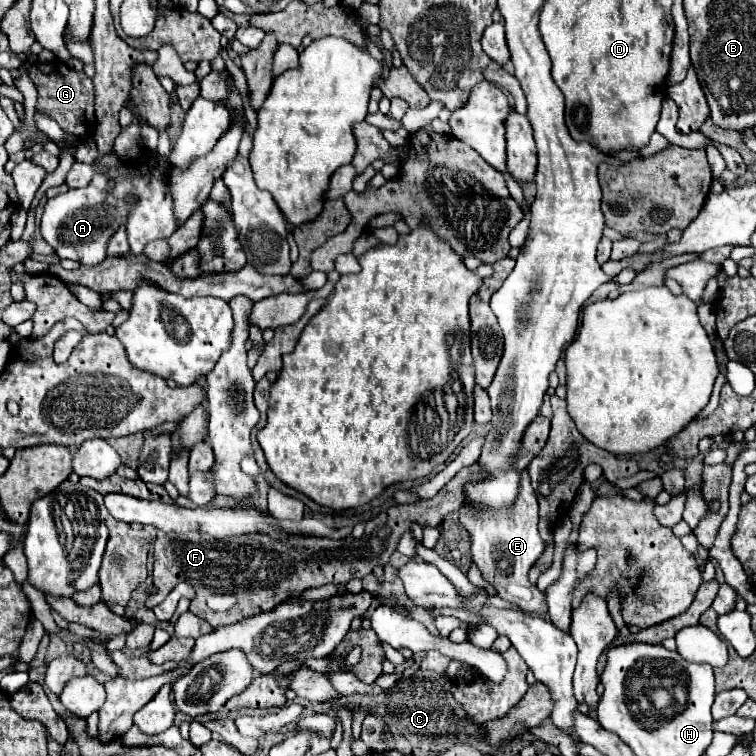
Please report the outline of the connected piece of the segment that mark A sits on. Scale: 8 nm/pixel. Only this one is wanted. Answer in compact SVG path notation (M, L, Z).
M94 176L88 186L68 190L66 194L58 194L46 202L40 220L40 234L54 248L60 260L68 258L86 266L96 266L106 258L110 234L114 234L130 214L130 206L126 206L122 198L114 198L110 190L114 190L114 186L110 186L108 178Z

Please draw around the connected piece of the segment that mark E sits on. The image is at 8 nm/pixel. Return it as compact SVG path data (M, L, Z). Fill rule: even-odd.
M528 470L520 472L518 498L510 508L506 510L474 508L470 502L464 502L458 508L458 518L460 524L472 536L472 560L480 568L484 580L498 590L498 596L512 604L518 604L528 612L544 616L548 606L544 606L540 590L528 582L528 570L544 552L544 542L538 534L538 502L530 486Z

